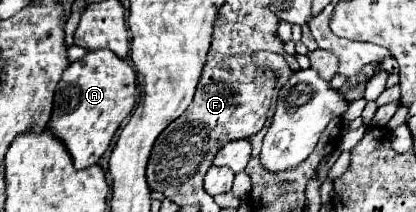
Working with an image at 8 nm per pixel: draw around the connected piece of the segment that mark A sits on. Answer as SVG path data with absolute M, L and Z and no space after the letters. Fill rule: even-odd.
M111 50L87 52L83 60L69 64L55 90L53 114L49 118L49 130L63 142L71 154L73 166L83 170L99 162L109 148L117 128L135 108L137 84L133 68L117 58Z

